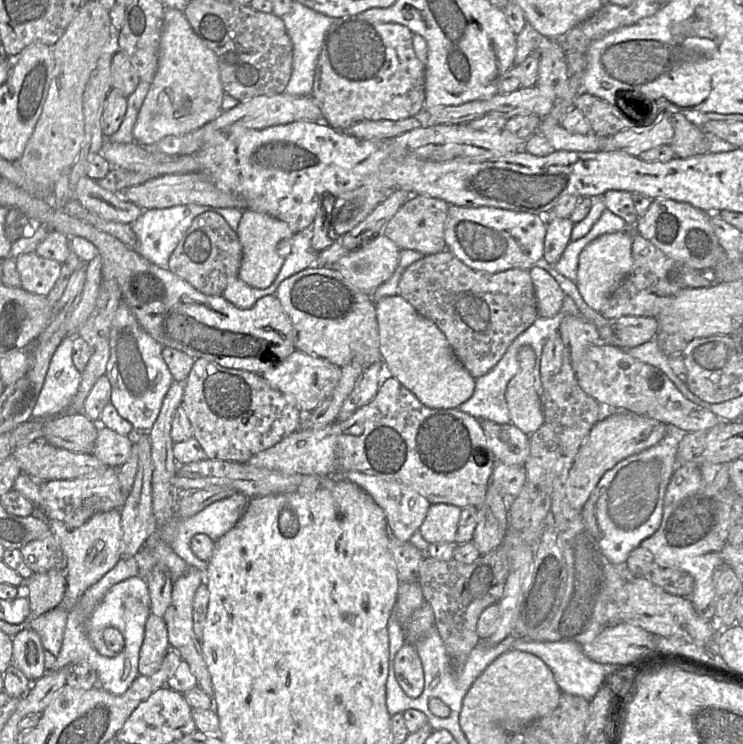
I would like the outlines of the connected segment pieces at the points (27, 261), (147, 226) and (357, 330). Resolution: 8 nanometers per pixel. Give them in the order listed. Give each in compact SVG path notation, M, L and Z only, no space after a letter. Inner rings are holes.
M36 252L21 254L15 258L21 287L34 294L47 296L60 276L61 264L46 259Z
M183 204L168 208L143 209L143 213L139 218L131 224L133 231L137 236L137 245L135 249L141 256L155 265L164 269L169 269L170 256L185 232L191 226L194 218L206 211L219 213L228 222L230 227L237 231L244 210L199 204Z
M308 267L283 280L275 295L294 328L296 350L321 357L339 367L354 360L360 361L365 370L371 364L382 361L376 306L372 295L362 292L332 267Z

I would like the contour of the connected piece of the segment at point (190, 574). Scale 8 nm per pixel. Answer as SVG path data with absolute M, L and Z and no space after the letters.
M190 568L187 573L173 582L172 600L164 619L168 628L168 639L171 649L178 652L181 658L186 661L199 686L206 694L214 696L213 684L210 672L202 652L200 641L195 635L193 628L193 600L198 587L204 582L205 574L198 569Z

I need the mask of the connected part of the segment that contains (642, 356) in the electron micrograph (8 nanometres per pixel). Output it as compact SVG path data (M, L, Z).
M655 339L649 340L641 345L624 349L633 358L650 364L660 369L676 386L679 392L691 402L708 408L709 403L701 400L693 394L685 382L683 382L672 370L669 364L669 355L663 352Z

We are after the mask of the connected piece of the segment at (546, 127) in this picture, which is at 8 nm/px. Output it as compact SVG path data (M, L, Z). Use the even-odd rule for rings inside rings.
M550 117L541 120L538 133L551 143L555 151L596 152L600 150L601 137L592 132L571 133Z

